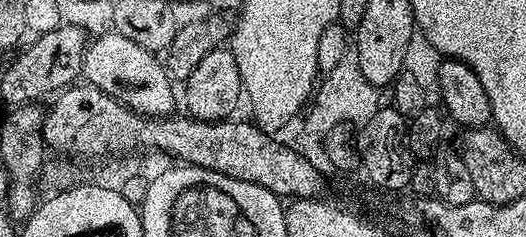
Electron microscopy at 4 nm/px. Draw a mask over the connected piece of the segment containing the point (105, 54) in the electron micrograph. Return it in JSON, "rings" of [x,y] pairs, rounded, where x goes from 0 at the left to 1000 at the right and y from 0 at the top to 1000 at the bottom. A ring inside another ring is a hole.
{"rings":[[[207,135],[190,160],[175,156],[165,181],[165,215],[158,241],[156,325],[192,388],[213,397],[230,439],[238,439],[253,473],[272,481],[279,498],[316,498],[337,464],[329,405],[329,333],[314,304],[314,287],[287,257],[289,215],[268,203],[268,186],[253,186],[238,148]]]}

